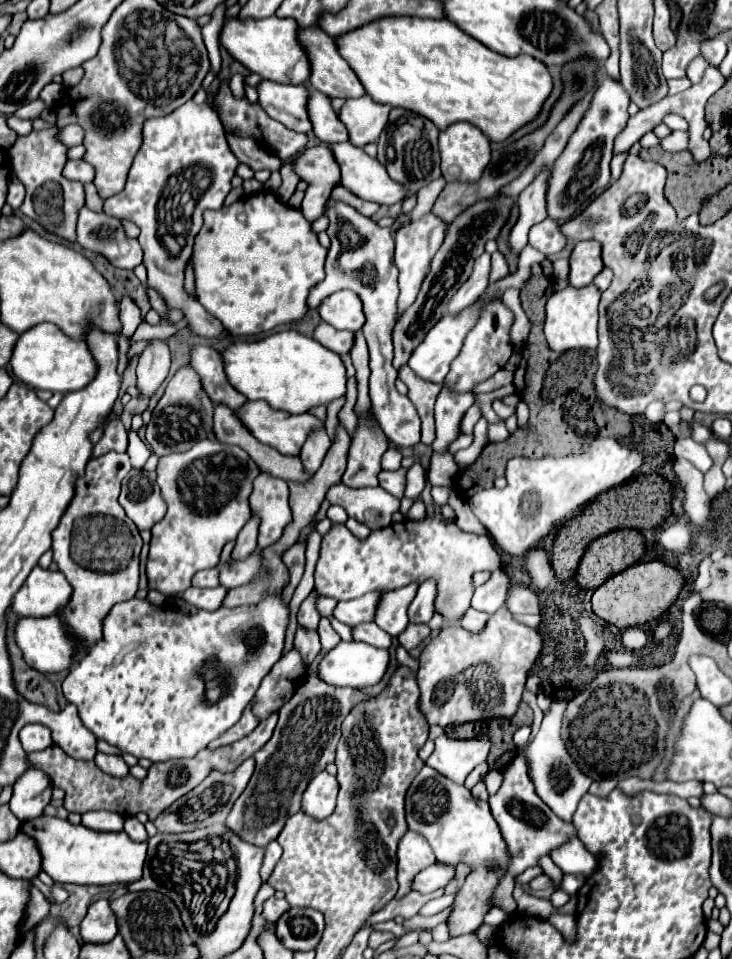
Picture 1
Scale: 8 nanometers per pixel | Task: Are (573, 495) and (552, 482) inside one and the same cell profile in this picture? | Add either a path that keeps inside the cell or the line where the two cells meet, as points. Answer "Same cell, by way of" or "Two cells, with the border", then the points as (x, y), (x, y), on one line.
Same cell, by way of (563, 488)

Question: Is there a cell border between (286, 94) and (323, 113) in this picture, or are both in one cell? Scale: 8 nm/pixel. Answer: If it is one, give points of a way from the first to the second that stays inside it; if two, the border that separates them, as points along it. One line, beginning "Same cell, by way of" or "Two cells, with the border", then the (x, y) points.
Two cells, with the border (301, 85), (303, 86), (303, 88), (306, 88), (308, 92), (307, 114), (308, 119), (311, 121), (312, 124), (312, 130)

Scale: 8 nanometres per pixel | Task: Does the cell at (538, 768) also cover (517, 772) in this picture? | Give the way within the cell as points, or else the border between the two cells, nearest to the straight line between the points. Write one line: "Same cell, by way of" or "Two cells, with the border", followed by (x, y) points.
Two cells, with the border (521, 752), (526, 758), (526, 763), (528, 763), (528, 773), (537, 794), (564, 823), (572, 823)

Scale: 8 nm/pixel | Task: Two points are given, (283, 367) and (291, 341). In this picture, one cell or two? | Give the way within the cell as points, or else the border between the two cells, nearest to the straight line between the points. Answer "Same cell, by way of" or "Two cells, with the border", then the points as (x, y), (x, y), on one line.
Same cell, by way of (284, 354)

